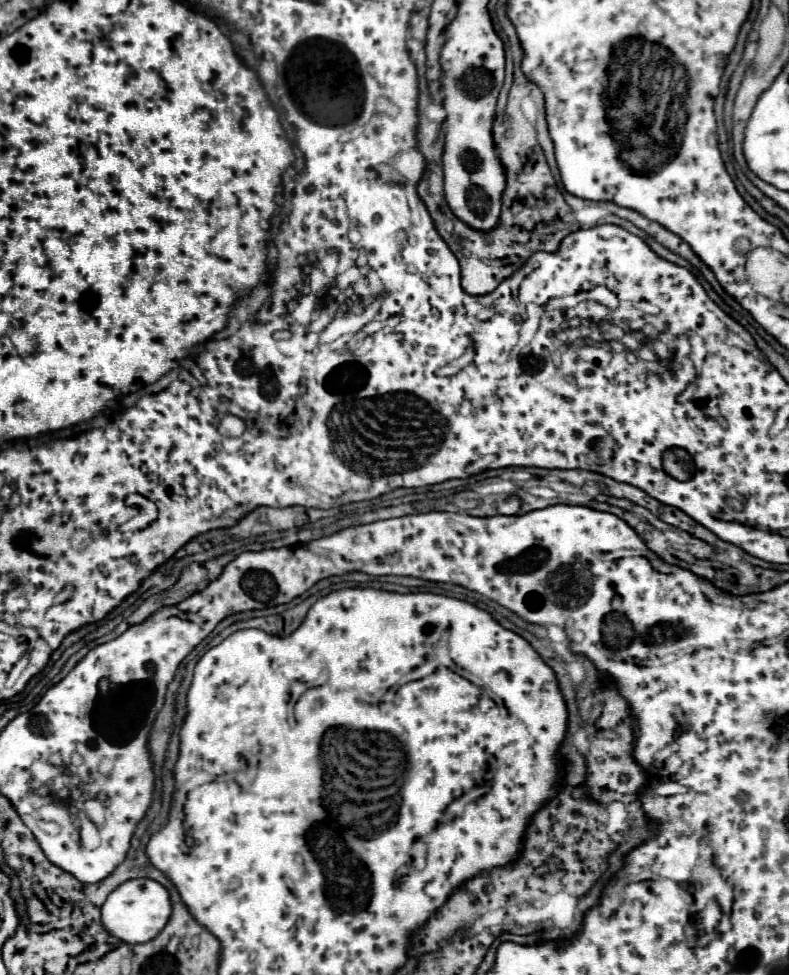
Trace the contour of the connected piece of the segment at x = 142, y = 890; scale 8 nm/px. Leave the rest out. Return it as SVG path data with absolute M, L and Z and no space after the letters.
M150 878L128 880L108 894L102 906L102 924L110 936L116 936L122 942L144 944L160 934L160 930L166 926L170 918L170 910L172 910L172 904L162 884Z

